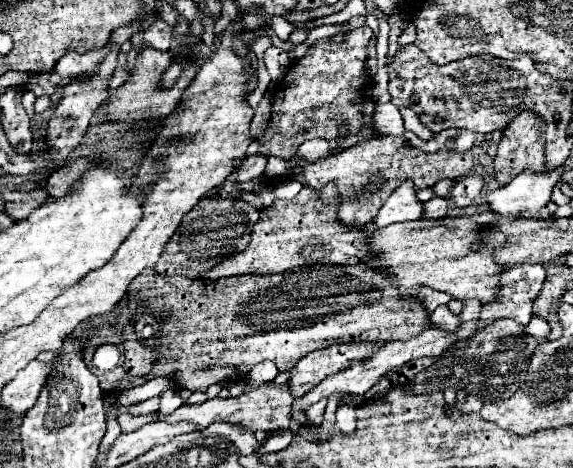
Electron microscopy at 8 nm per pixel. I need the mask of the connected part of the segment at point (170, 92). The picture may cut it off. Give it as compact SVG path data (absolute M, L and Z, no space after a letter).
M147 47L137 55L135 69L131 71L131 77L127 83L123 83L115 93L109 97L109 113L107 119L111 121L141 121L141 119L163 119L165 115L171 115L181 105L181 95L185 87L193 81L199 69L199 59L193 59L193 63L185 65L185 71L181 71L181 79L171 89L161 89L161 75L169 69L169 65L177 59L177 55L171 55L171 51L157 51Z

